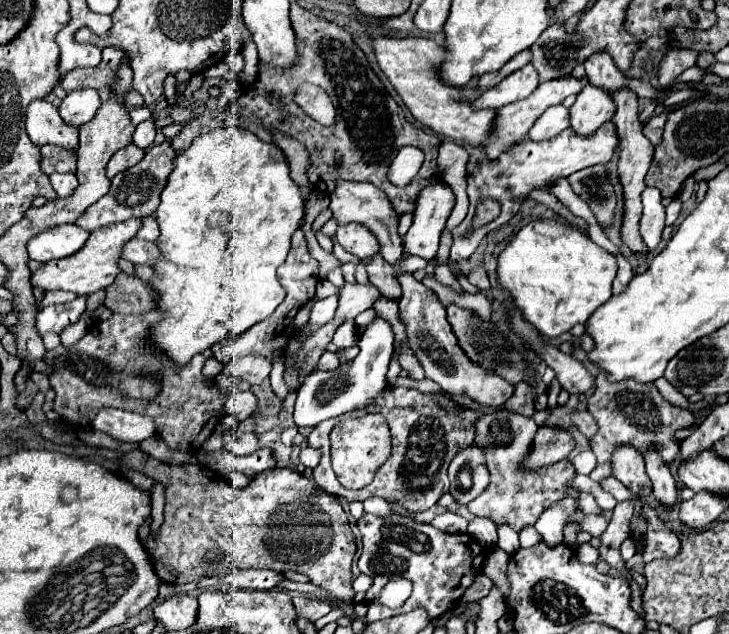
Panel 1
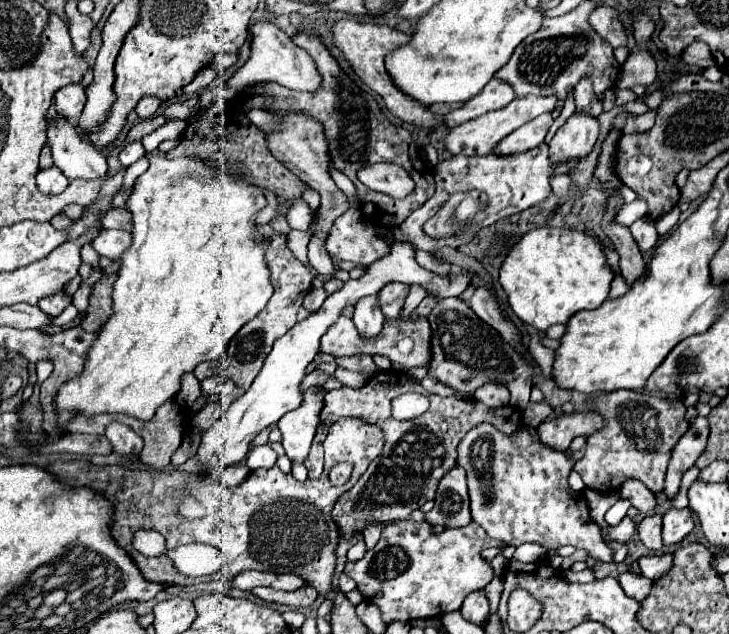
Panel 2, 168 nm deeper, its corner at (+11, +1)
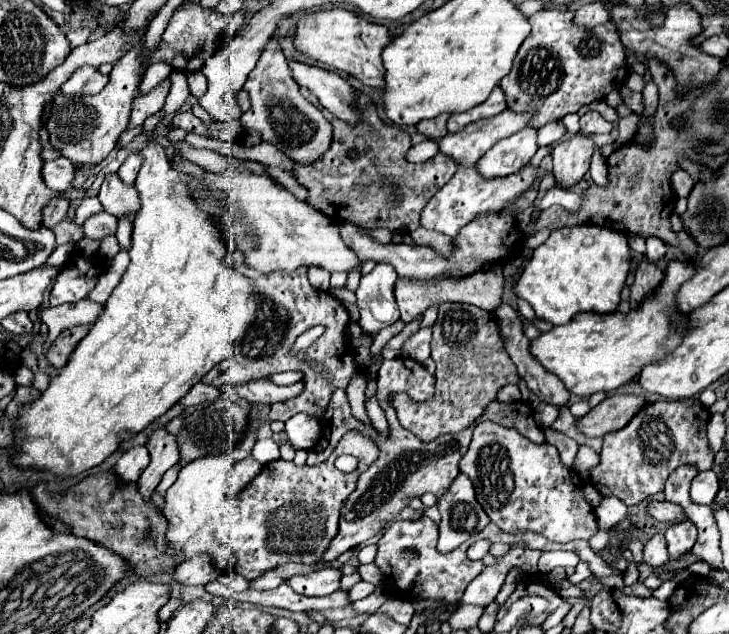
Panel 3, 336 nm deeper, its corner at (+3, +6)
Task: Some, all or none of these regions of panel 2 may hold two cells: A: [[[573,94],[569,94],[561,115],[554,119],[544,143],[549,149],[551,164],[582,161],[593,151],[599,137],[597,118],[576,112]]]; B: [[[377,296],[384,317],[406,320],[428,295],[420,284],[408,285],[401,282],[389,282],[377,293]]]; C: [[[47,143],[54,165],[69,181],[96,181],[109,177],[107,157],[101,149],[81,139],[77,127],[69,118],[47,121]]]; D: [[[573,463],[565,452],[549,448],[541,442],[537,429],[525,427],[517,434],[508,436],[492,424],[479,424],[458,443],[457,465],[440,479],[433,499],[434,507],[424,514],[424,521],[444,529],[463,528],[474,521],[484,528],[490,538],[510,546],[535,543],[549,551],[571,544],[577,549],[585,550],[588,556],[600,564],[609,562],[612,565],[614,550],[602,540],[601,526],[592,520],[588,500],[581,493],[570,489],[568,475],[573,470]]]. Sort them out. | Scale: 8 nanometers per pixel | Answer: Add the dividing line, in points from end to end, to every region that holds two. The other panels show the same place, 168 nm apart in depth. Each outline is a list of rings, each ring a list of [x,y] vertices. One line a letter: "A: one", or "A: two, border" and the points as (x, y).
A: two, border (574, 112), (555, 132), (547, 145)
B: two, border (409, 285), (404, 301), (399, 317)
C: one
D: two, border (457, 465), (465, 472), (470, 517), (473, 520)

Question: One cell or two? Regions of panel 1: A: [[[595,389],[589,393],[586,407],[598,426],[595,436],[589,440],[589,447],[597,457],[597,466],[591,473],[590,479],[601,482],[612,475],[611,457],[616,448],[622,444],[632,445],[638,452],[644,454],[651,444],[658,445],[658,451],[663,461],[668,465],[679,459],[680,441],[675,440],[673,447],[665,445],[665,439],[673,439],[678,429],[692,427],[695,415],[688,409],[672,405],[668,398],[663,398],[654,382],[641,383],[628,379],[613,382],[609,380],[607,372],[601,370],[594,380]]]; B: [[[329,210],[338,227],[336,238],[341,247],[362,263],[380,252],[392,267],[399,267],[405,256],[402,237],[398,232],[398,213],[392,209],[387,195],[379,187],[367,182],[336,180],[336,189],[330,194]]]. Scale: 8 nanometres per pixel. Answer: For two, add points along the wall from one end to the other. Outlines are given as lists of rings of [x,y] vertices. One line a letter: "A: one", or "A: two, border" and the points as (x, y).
A: one
B: two, border (338, 225), (346, 222), (364, 224), (378, 242), (380, 251)

